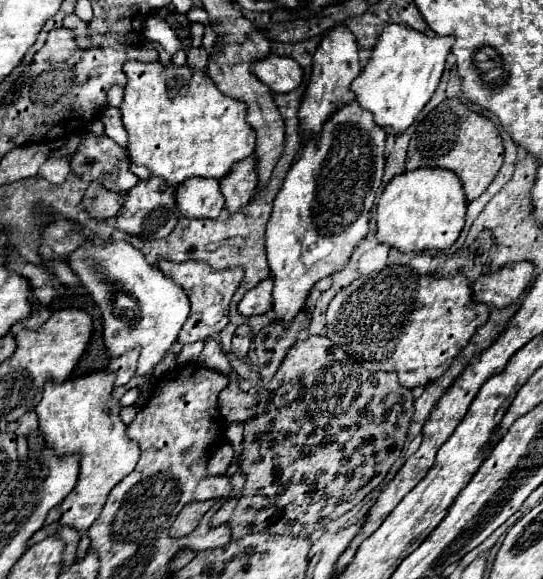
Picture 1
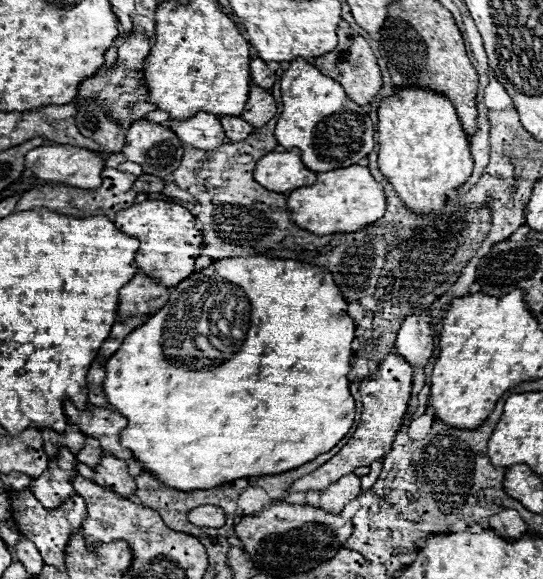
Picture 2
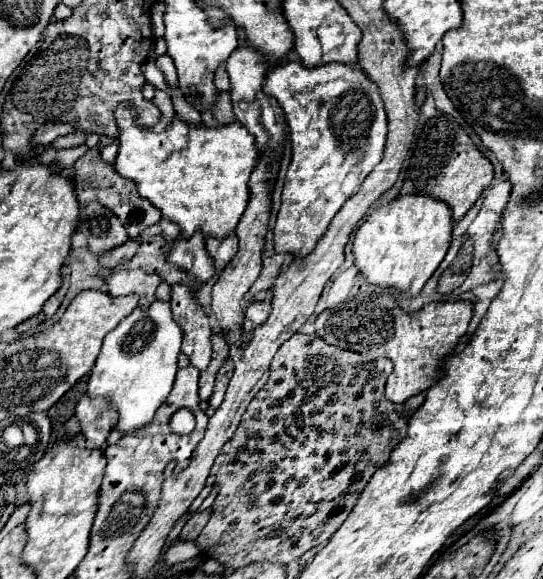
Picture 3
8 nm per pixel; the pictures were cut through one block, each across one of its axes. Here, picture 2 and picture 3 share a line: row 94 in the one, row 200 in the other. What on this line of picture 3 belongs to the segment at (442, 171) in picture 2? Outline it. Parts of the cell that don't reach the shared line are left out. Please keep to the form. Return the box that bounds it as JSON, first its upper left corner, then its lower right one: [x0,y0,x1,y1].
[352,196,452,294]

